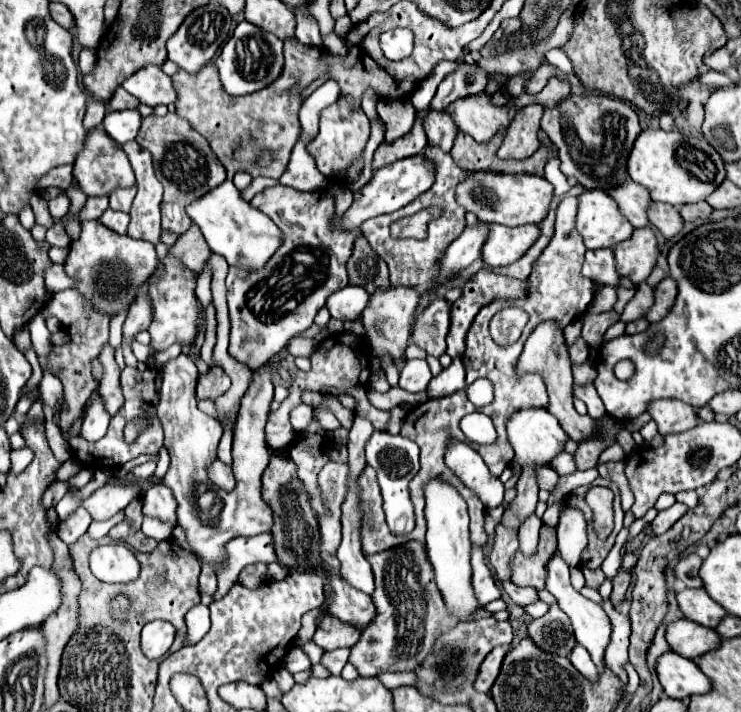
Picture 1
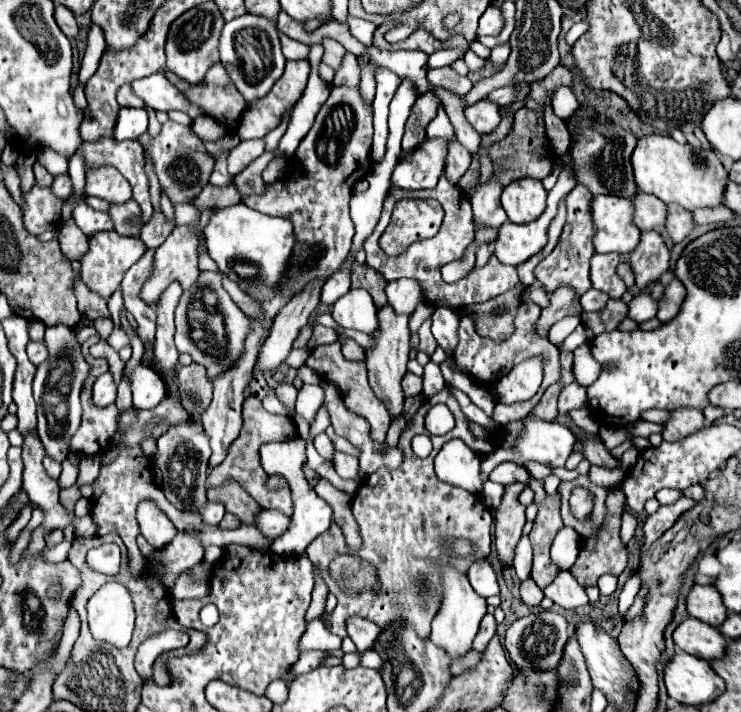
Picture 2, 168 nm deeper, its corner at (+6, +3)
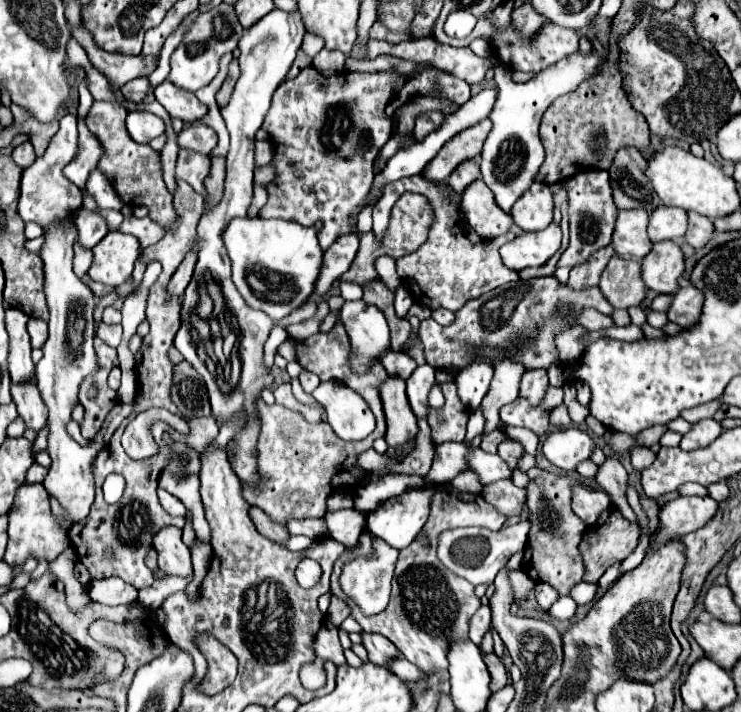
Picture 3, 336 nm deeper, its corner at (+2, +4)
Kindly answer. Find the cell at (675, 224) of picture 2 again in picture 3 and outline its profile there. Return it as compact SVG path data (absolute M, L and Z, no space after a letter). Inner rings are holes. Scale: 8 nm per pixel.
M694 211L688 213L688 231L686 231L686 243L690 243L694 249L700 249L706 241L710 241L714 233L714 225L708 217L698 215Z

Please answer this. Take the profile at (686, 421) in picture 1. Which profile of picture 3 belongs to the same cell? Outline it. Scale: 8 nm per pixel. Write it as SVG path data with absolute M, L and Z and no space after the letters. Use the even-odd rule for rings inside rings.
M702 419L702 421L694 423L692 429L690 429L686 435L682 435L680 449L692 451L692 449L698 449L698 447L706 447L706 445L710 445L720 433L722 433L722 427L720 427L718 421L714 421L714 419Z

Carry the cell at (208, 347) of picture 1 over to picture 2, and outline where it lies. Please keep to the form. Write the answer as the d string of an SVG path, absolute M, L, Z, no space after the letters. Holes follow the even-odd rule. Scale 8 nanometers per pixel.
M176 224L166 242L156 250L154 274L142 288L142 300L158 298L162 288L160 282L180 280L184 288L190 288L198 278L198 236L192 226Z

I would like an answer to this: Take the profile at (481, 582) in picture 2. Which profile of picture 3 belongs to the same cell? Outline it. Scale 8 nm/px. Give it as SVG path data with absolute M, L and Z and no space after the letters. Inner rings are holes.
M524 519L512 527L504 527L500 531L488 531L482 527L464 527L464 529L448 529L438 537L438 559L456 575L464 577L472 585L492 585L500 567L526 545L526 537L530 531L530 519Z

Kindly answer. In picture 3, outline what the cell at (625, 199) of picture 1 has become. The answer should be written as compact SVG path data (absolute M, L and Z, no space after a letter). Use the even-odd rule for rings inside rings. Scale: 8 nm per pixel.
M660 205L650 213L648 237L652 241L664 241L664 239L678 241L684 239L686 225L688 225L688 217L684 209Z

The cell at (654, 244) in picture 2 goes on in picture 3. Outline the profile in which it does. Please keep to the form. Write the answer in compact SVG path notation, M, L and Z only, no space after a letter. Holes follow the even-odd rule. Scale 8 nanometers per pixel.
M662 241L654 243L650 253L642 259L642 281L646 283L648 289L656 293L674 293L678 287L678 277L684 271L684 255L680 247L674 241Z

